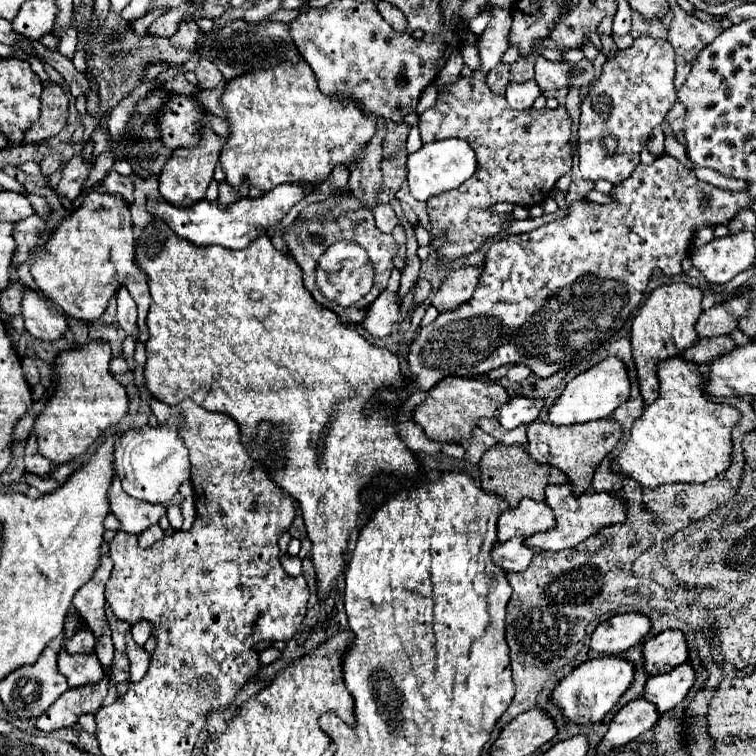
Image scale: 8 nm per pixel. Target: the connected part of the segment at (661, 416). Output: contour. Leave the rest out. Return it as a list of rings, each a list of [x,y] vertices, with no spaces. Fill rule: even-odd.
[[[683,357],[665,359],[657,365],[657,377],[661,383],[659,399],[643,409],[643,415],[633,423],[631,439],[623,447],[621,455],[615,459],[615,463],[621,467],[623,473],[627,473],[631,479],[639,481],[641,485],[655,489],[665,483],[707,483],[715,479],[717,475],[725,473],[731,465],[731,433],[735,425],[741,419],[739,409],[731,405],[719,405],[707,399],[707,393],[703,389],[703,375],[699,371],[697,363],[691,363]]]

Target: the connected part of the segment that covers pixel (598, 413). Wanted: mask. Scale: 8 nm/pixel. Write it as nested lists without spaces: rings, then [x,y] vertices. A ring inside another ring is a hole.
[[[607,357],[567,383],[557,403],[549,409],[549,423],[573,425],[573,423],[607,419],[619,405],[623,405],[629,399],[629,389],[631,389],[631,383],[629,383],[625,363],[617,357]]]

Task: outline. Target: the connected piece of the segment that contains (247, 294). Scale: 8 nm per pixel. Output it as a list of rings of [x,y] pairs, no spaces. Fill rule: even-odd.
[[[157,219],[151,227],[143,229],[141,239],[137,241],[137,265],[147,273],[149,277],[149,289],[151,289],[151,309],[147,315],[147,327],[149,327],[149,341],[145,345],[147,349],[147,365],[145,365],[145,379],[147,379],[147,389],[153,393],[153,397],[157,397],[159,401],[167,403],[167,405],[177,405],[183,399],[193,399],[199,407],[205,407],[207,411],[213,413],[227,413],[231,419],[235,419],[235,423],[239,425],[241,431],[241,443],[245,443],[249,447],[249,455],[255,461],[271,461],[273,455],[279,455],[283,461],[283,465],[271,465],[269,469],[269,477],[281,487],[285,489],[299,505],[301,505],[301,513],[303,513],[303,521],[305,521],[305,529],[307,529],[307,537],[311,541],[311,561],[315,565],[317,571],[317,593],[321,597],[321,601],[333,591],[333,587],[337,585],[339,575],[343,573],[343,565],[345,565],[345,553],[347,553],[347,545],[349,545],[349,535],[353,529],[359,529],[363,525],[363,515],[367,515],[365,519],[369,519],[369,509],[373,509],[373,503],[363,503],[361,493],[369,487],[369,483],[379,477],[379,475],[395,475],[393,479],[417,479],[419,475],[419,463],[413,455],[413,451],[401,441],[399,433],[397,433],[397,421],[395,421],[395,411],[383,403],[383,409],[379,411],[367,411],[365,405],[369,401],[373,401],[375,397],[379,397],[379,393],[383,389],[395,389],[399,391],[401,387],[407,385],[405,377],[401,375],[399,369],[399,359],[381,347],[371,345],[365,337],[361,337],[355,329],[347,327],[347,323],[343,323],[333,311],[317,305],[317,301],[309,295],[309,291],[303,285],[303,275],[301,275],[301,267],[297,267],[295,259],[279,253],[271,239],[267,235],[259,235],[257,239],[253,239],[253,243],[249,243],[249,247],[245,247],[243,251],[231,251],[225,247],[197,247],[185,239],[179,239],[161,219]],[[267,421],[275,427],[279,427],[277,431],[273,431],[267,439],[265,445],[257,445],[257,427]]]

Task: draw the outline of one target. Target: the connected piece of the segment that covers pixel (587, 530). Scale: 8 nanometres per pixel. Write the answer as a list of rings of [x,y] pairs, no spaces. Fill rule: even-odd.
[[[571,483],[549,485],[545,495],[547,495],[545,503],[555,511],[557,527],[547,531],[547,533],[537,533],[537,535],[531,535],[529,539],[525,539],[525,543],[529,547],[539,549],[539,551],[563,551],[563,549],[577,547],[587,537],[595,535],[599,529],[603,529],[607,525],[623,523],[627,519],[627,507],[629,505],[627,505],[627,501],[623,501],[617,495],[613,497],[609,493],[583,493],[579,497],[575,497]]]

